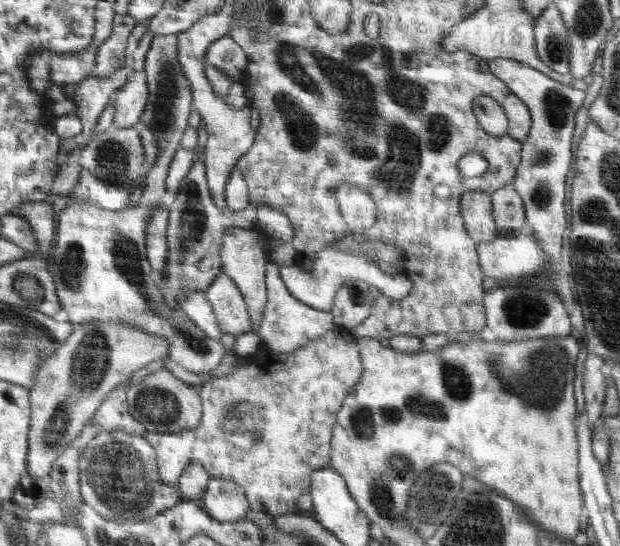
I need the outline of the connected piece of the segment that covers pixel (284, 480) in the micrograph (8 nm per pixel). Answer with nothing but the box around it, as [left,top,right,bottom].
[146,325,363,517]

